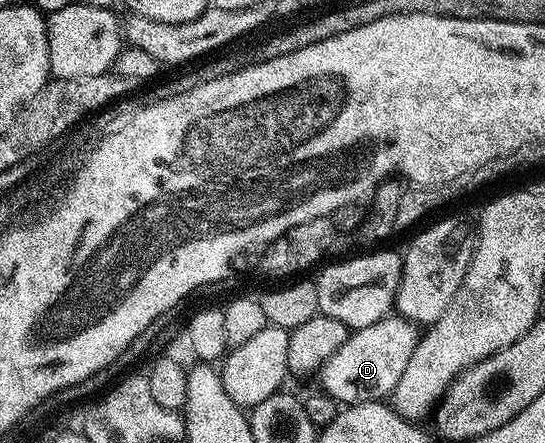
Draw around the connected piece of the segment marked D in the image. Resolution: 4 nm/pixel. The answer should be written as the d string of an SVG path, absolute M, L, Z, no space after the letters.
M387 316L376 324L368 324L368 328L353 331L350 338L344 340L344 344L340 344L340 348L336 348L336 352L332 352L323 364L321 389L343 407L389 399L389 394L391 397L397 391L404 368L408 368L408 360L412 360L412 352L420 337L414 330L415 327L405 318Z

